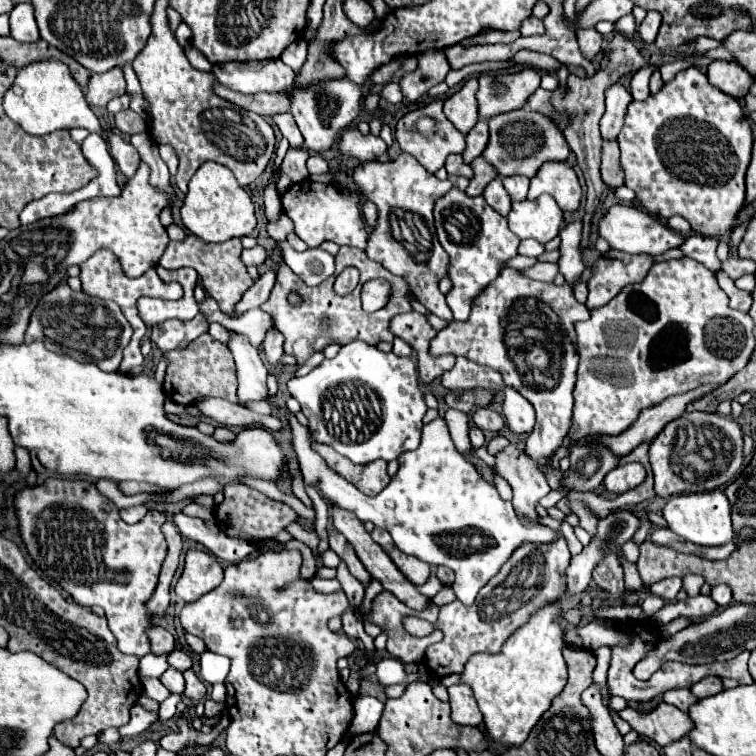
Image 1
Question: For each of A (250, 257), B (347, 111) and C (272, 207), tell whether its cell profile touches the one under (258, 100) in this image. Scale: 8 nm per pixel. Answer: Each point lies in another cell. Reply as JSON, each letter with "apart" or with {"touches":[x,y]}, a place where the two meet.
{"A":"apart","B":{"touches":[289,102]},"C":"apart"}

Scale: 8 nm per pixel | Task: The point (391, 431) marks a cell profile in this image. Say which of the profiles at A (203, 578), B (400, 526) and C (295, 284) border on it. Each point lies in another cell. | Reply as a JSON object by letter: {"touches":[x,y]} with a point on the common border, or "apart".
{"A":"apart","B":{"touches":[414,448]},"C":{"touches":[359,340]}}

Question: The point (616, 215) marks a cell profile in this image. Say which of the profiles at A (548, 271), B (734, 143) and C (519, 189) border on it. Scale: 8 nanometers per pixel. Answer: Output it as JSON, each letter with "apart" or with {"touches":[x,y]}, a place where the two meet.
{"A":"apart","B":{"touches":[649,213]},"C":"apart"}

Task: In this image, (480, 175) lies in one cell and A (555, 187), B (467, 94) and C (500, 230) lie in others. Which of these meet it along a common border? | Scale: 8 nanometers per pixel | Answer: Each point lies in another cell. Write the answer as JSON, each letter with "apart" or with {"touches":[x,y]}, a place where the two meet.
{"A":"apart","B":"apart","C":{"touches":[471,196]}}

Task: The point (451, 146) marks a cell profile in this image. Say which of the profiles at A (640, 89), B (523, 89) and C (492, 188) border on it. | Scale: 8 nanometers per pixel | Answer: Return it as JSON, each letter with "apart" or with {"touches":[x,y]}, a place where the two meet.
{"A":"apart","B":"apart","C":"apart"}

